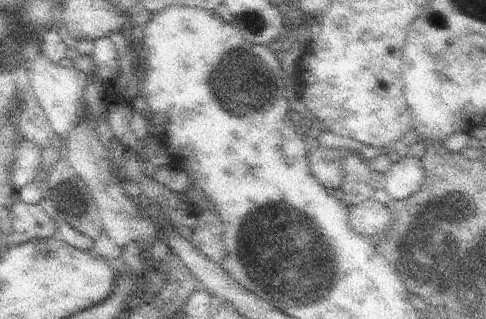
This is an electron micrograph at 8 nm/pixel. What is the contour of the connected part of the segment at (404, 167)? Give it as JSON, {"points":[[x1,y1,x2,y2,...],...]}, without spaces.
{"points":[[400,153,398,159,384,173,384,191,392,201,402,201,414,195,426,183,426,173,420,159]]}

